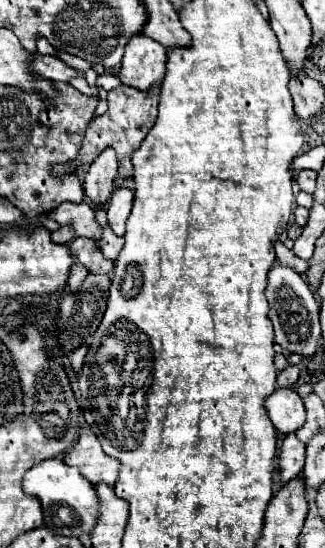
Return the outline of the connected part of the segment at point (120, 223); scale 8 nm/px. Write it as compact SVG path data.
M116 188L106 206L108 220L110 220L110 226L116 236L124 236L124 222L132 210L132 198L134 198L134 194L130 188Z

